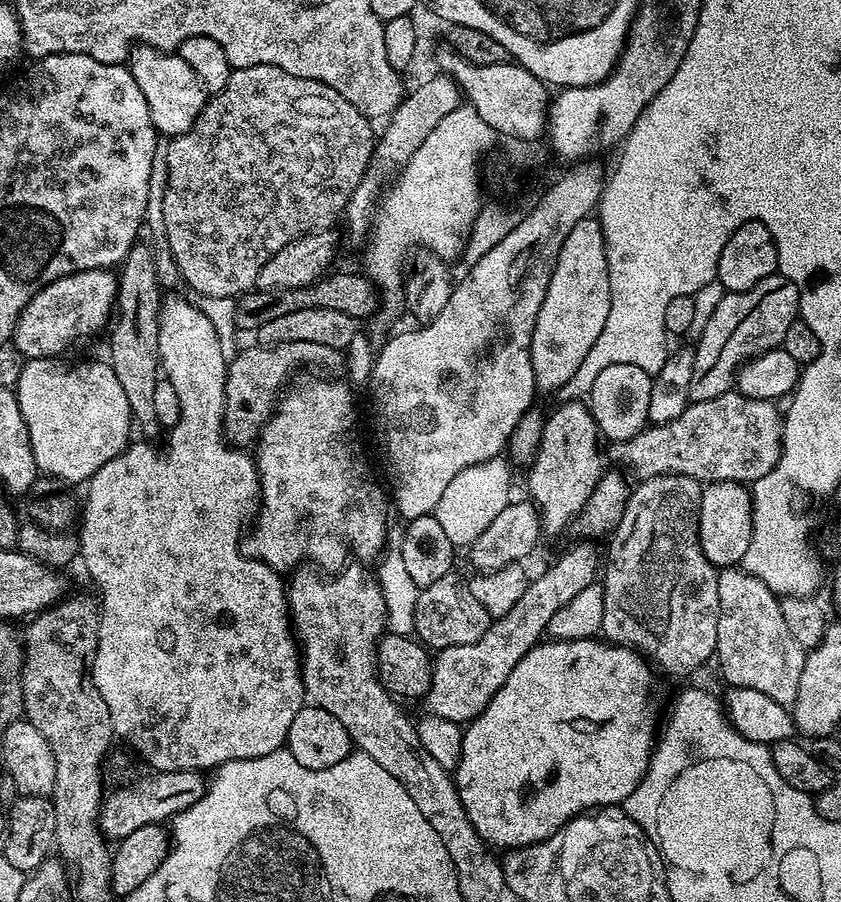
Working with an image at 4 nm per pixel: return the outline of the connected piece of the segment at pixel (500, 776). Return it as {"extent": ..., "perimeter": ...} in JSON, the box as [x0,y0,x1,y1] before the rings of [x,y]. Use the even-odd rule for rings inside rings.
{"extent":[454,638,658,850],"perimeter":[[[600,638],[585,640],[545,639],[526,653],[510,670],[510,678],[502,682],[498,694],[490,698],[486,710],[464,728],[462,754],[458,766],[454,769],[456,789],[462,806],[484,843],[493,849],[515,850],[540,844],[554,835],[561,826],[569,824],[575,816],[587,814],[609,806],[623,805],[625,798],[639,786],[652,761],[652,750],[658,739],[658,724],[652,713],[652,672],[649,661],[634,648],[625,648],[623,644],[605,642]]]}

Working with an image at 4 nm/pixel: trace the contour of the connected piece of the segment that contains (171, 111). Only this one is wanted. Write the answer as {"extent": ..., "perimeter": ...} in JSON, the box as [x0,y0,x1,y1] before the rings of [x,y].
{"extent":[130,46,206,138],"perimeter":[[[136,46],[130,53],[130,67],[134,82],[138,82],[146,98],[146,106],[150,106],[150,118],[157,133],[161,137],[171,138],[190,130],[205,106],[206,89],[187,62],[179,54],[165,54],[158,48]]]}

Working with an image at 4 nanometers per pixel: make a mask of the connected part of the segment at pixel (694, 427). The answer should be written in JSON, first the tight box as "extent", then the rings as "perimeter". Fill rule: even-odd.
{"extent":[606,390,786,485],"perimeter":[[[739,390],[723,392],[718,398],[689,403],[686,411],[677,420],[645,427],[643,432],[628,440],[613,443],[609,452],[607,449],[606,456],[616,463],[613,465],[627,470],[640,480],[649,480],[652,476],[692,476],[701,482],[729,480],[747,485],[770,474],[770,470],[774,470],[774,466],[780,461],[780,449],[786,444],[786,424],[782,419],[781,409],[779,412],[776,407],[773,401],[759,400],[744,395]]]}

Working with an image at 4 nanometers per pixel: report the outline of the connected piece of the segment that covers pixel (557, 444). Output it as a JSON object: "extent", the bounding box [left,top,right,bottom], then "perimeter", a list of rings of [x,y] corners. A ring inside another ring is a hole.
{"extent":[527,399,602,537],"perimeter":[[[583,399],[566,400],[559,406],[557,412],[547,413],[536,458],[527,469],[527,495],[540,513],[540,527],[545,537],[556,536],[571,525],[582,506],[586,506],[590,494],[594,494],[594,486],[598,486],[602,475],[602,437],[591,408]]]}

